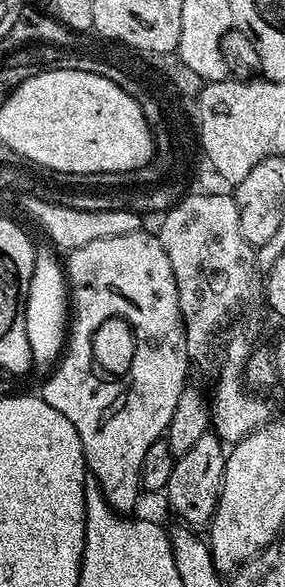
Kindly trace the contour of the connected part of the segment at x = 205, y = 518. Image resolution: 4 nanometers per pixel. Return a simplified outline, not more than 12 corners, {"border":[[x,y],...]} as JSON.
{"border":[[214,432],[176,457],[165,497],[182,525],[210,527],[226,467]]}

